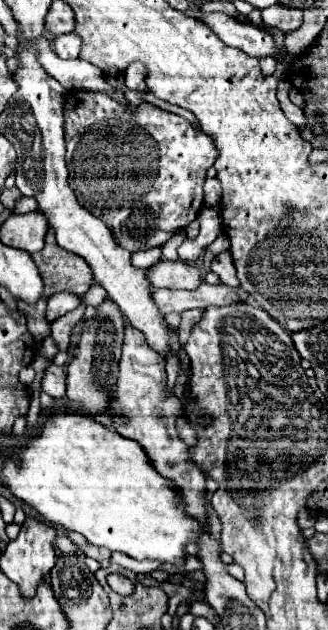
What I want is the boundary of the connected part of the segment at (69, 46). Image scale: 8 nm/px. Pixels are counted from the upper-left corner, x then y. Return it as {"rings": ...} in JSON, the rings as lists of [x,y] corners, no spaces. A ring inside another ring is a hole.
{"rings":[[[68,33],[68,35],[62,35],[62,37],[54,39],[54,51],[62,59],[78,57],[80,47],[82,47],[82,37],[78,37],[78,33]]]}

